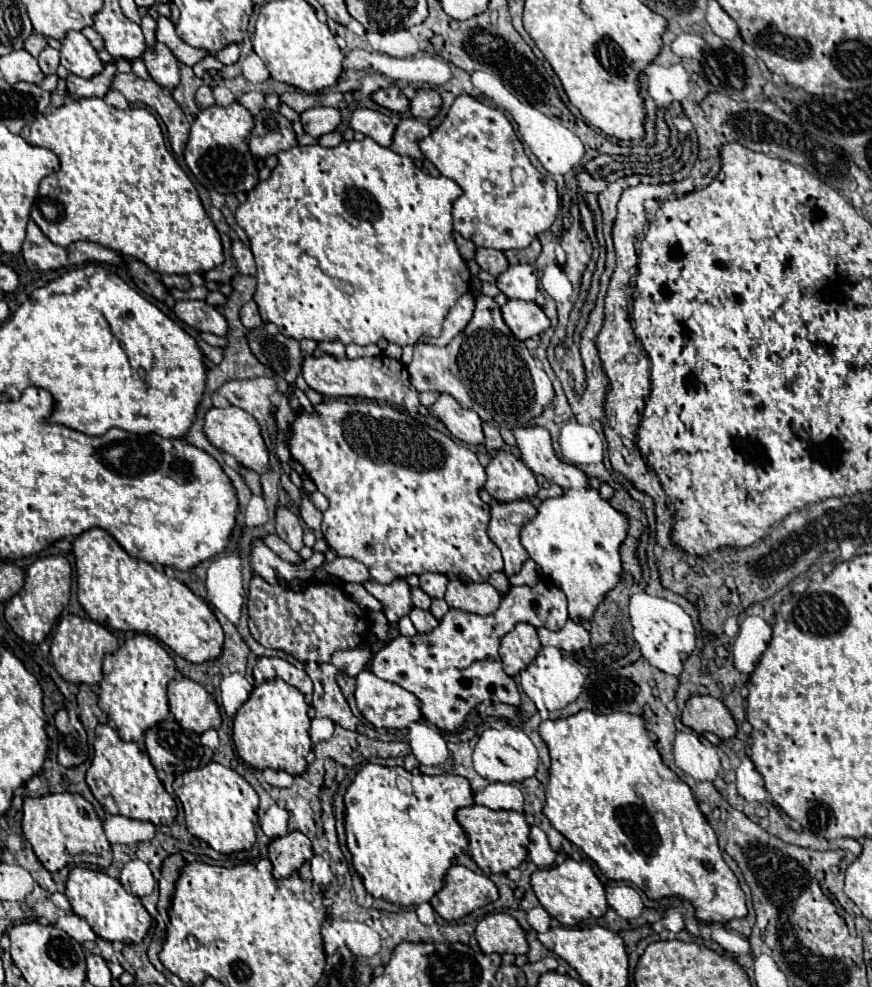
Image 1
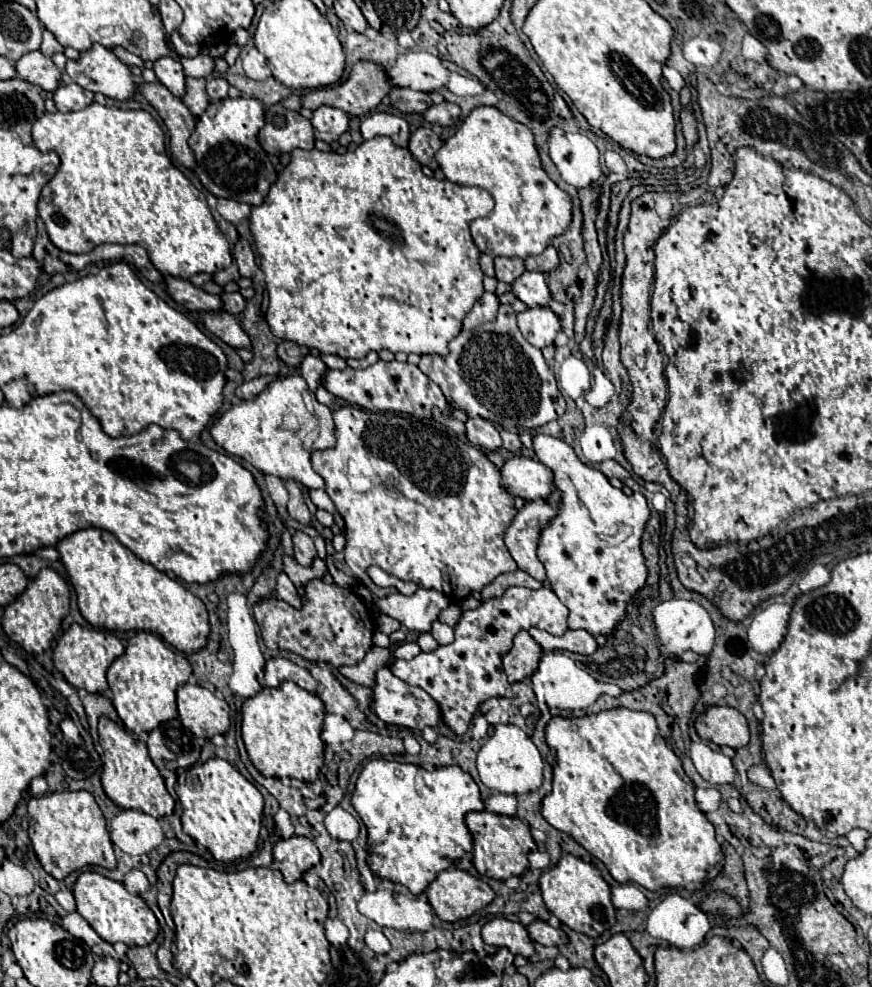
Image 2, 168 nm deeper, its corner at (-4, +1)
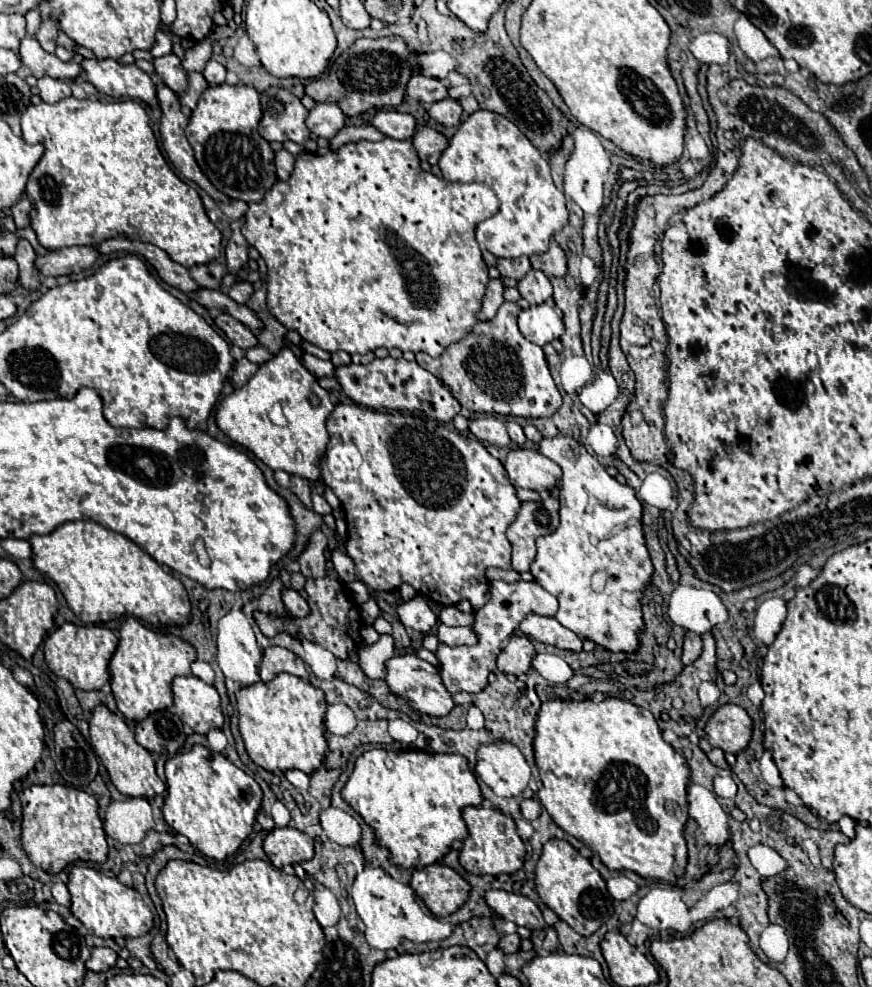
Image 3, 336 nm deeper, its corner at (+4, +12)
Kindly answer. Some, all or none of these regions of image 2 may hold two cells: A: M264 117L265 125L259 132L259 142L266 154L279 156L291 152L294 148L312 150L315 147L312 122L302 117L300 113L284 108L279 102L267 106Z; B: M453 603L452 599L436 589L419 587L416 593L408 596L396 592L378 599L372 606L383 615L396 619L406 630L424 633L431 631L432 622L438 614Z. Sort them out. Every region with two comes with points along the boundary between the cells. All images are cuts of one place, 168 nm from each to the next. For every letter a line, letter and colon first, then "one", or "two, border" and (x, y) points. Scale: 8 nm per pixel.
A: one
B: one

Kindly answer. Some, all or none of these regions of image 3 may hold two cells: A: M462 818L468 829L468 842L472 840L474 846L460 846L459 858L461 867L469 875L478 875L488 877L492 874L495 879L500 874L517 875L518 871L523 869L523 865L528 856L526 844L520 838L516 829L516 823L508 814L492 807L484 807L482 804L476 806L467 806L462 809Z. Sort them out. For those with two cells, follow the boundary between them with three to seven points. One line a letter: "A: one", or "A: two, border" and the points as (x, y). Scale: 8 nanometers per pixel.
A: one

